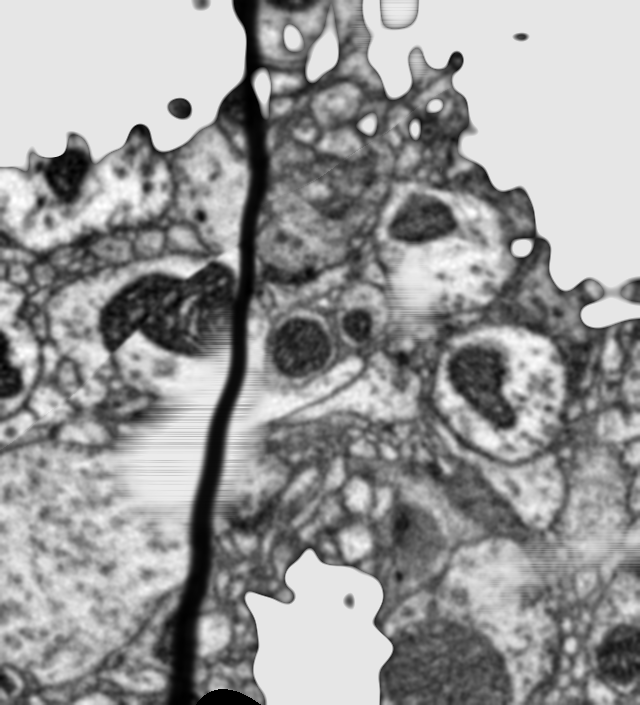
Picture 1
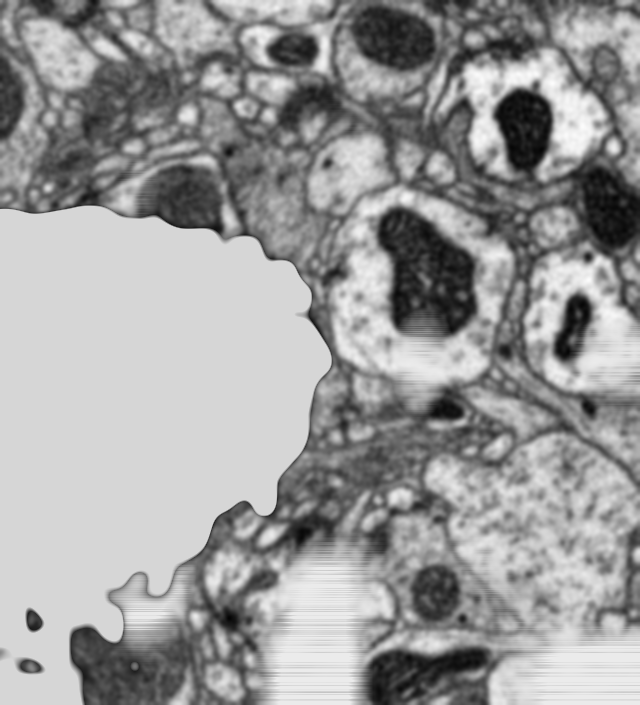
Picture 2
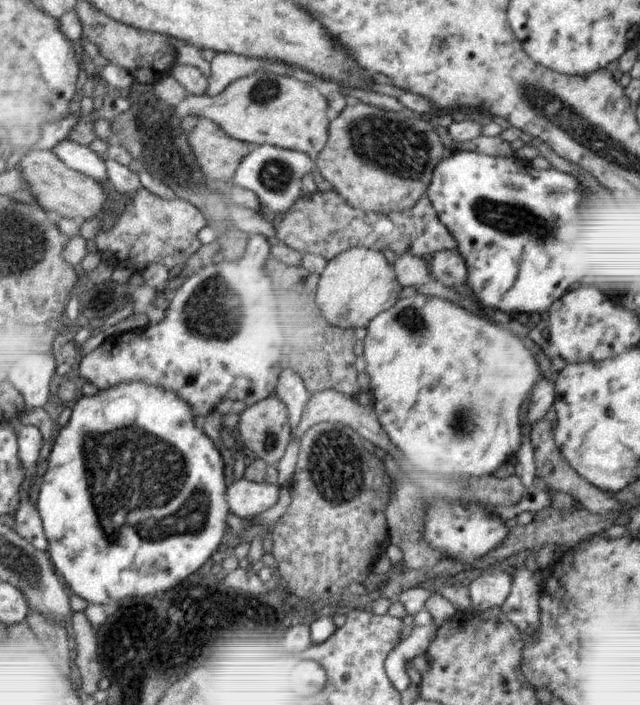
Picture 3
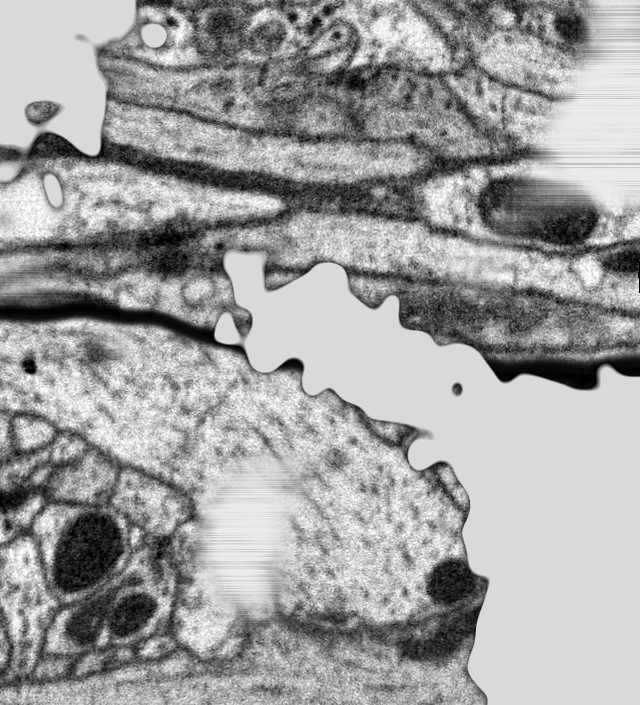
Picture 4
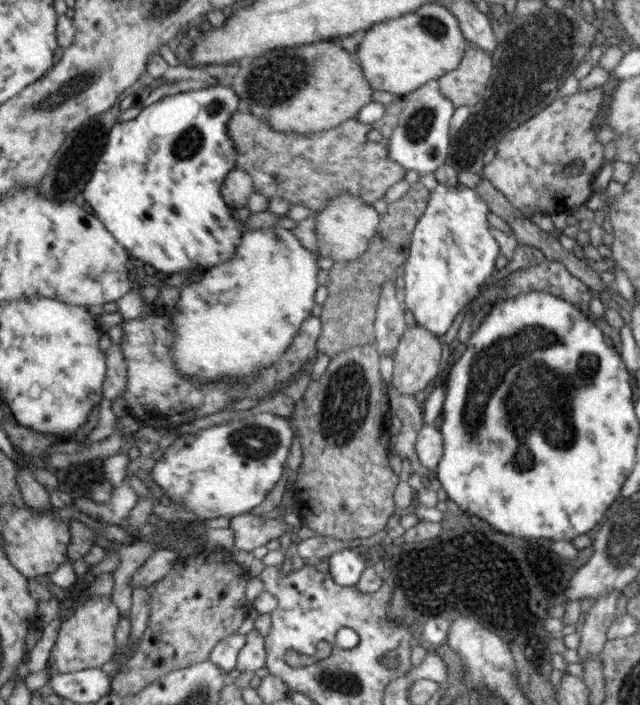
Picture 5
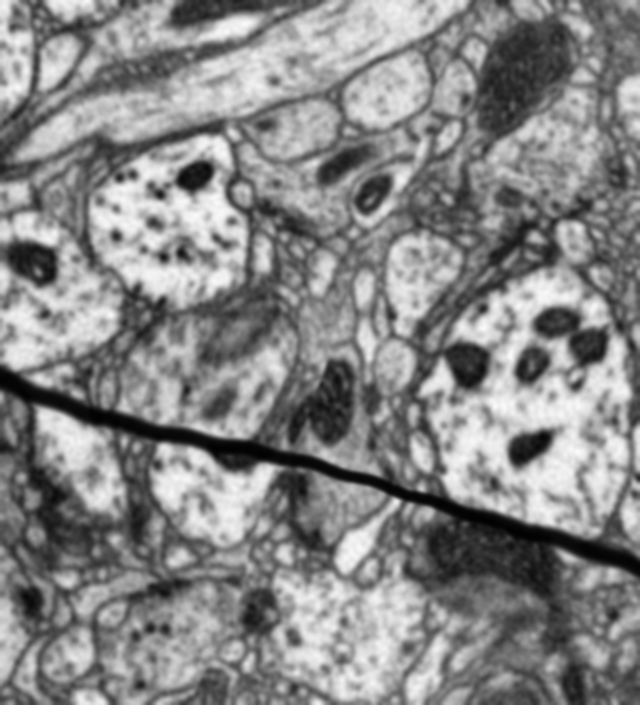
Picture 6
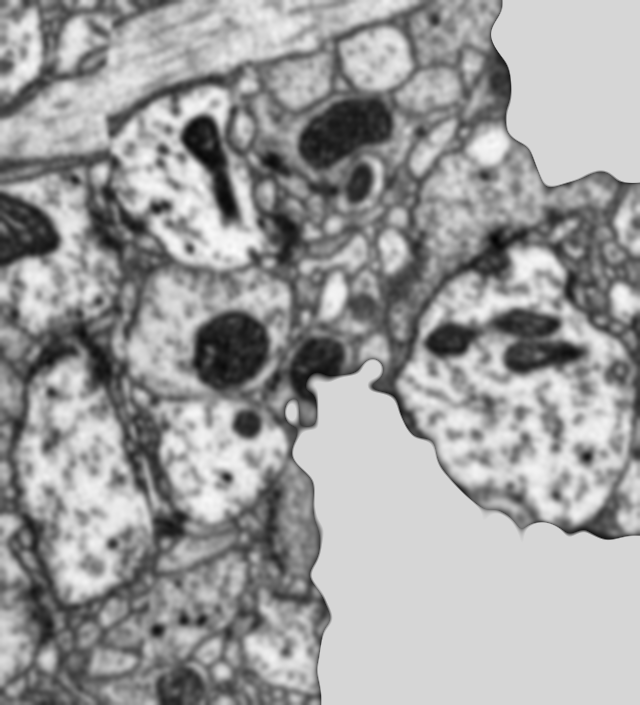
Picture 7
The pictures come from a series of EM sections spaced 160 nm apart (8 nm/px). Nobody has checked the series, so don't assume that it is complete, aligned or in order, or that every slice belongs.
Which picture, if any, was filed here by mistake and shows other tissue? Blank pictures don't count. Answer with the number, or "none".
4

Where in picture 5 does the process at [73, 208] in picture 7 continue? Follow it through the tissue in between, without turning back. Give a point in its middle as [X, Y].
[37, 247]

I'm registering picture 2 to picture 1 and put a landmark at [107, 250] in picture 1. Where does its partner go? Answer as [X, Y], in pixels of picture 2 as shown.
[478, 193]

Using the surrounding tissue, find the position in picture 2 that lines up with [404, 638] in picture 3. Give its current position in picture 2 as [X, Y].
[364, 519]

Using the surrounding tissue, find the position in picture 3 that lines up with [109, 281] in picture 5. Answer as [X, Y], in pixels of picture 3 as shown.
[559, 346]

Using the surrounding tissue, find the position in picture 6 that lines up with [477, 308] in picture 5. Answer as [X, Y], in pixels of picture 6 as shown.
[472, 309]

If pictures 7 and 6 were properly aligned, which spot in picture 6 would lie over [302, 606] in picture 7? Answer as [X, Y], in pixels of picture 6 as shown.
[318, 603]

